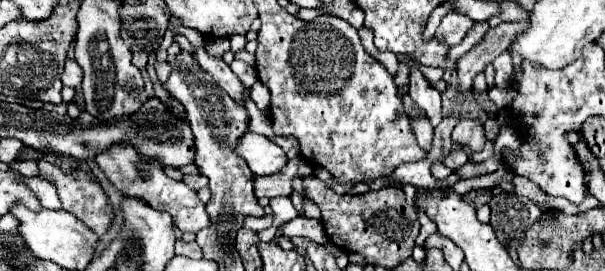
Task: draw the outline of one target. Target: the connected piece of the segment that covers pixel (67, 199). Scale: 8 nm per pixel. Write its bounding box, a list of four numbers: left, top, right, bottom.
[38,159,112,235]

